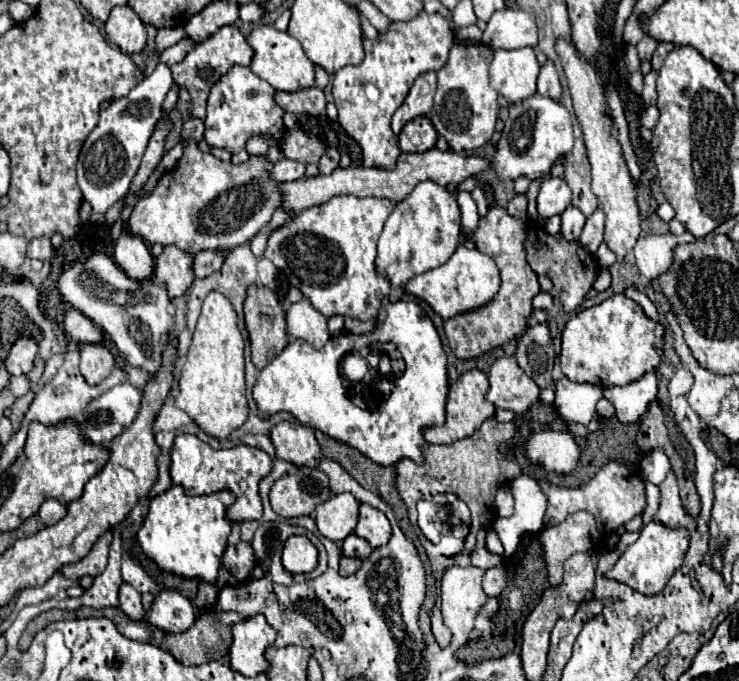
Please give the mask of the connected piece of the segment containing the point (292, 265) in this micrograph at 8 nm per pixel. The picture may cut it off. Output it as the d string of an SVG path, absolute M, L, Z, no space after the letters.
M338 195L330 199L326 205L304 209L288 225L284 223L282 227L278 227L268 239L264 257L272 261L276 269L288 277L290 285L300 289L302 295L312 303L312 307L320 311L326 319L340 315L360 321L370 321L378 315L380 303L390 291L388 277L376 269L376 243L382 233L382 225L392 211L394 211L394 203L384 197L360 199L350 195Z

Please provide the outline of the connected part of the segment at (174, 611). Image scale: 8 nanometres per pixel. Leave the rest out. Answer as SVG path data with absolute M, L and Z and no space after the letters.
M160 591L148 613L148 621L168 633L182 633L194 623L192 603L178 591Z

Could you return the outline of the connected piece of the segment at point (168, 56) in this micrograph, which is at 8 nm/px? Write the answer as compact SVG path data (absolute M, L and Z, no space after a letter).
M184 37L184 39L182 39L182 41L178 41L176 45L168 47L168 49L160 55L160 61L162 61L162 63L166 63L168 67L172 67L172 65L180 63L180 61L184 59L184 55L186 55L194 45L196 45L194 41L190 41L188 37Z

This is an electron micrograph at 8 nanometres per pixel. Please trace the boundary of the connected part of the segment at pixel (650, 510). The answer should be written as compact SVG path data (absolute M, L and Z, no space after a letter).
M646 483L646 499L648 499L648 507L646 507L644 515L642 515L644 525L648 525L648 523L654 519L656 511L658 511L658 503L660 503L660 491L658 491L658 487L656 487L656 485Z

